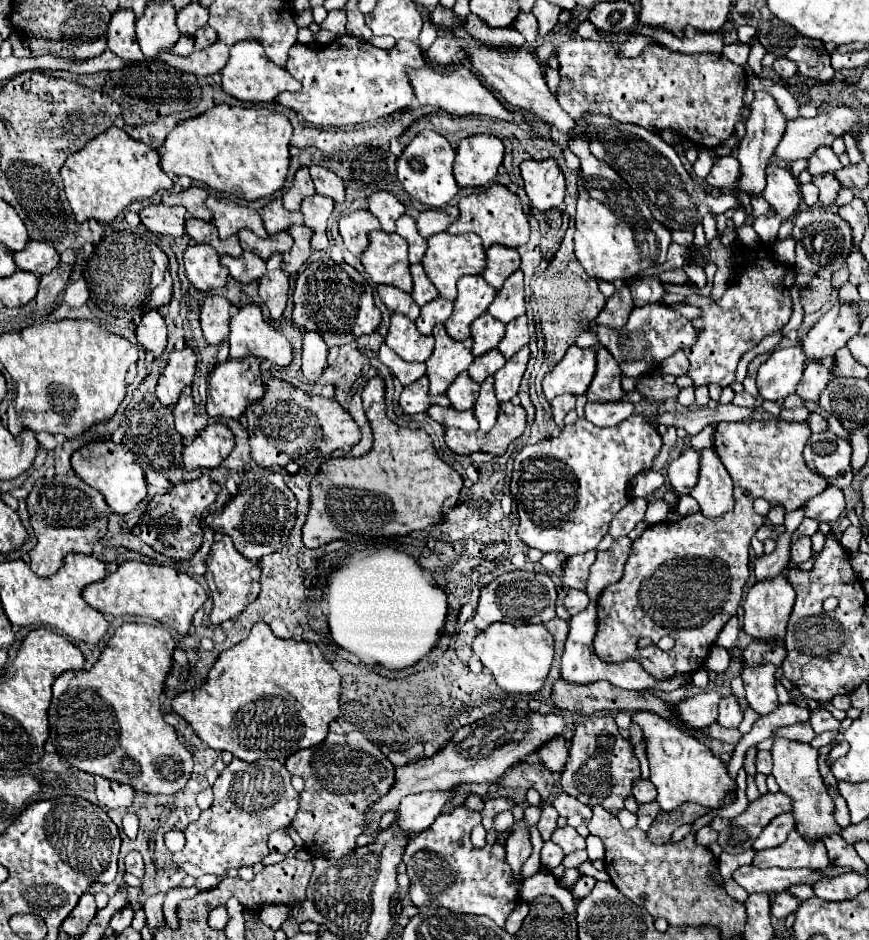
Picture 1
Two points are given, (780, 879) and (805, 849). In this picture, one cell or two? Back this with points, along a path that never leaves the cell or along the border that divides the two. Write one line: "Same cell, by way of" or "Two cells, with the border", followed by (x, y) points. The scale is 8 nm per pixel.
Two cells, with the border (753, 864), (757, 866), (757, 868), (764, 869), (772, 867), (782, 869), (810, 868), (824, 871)

